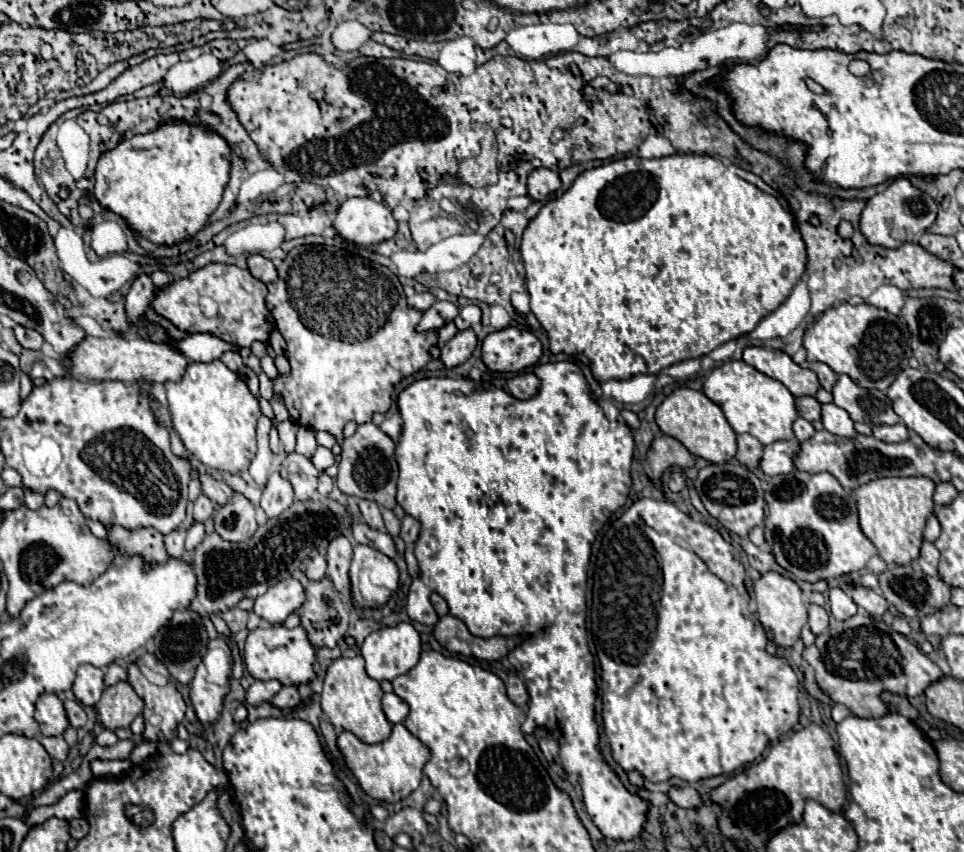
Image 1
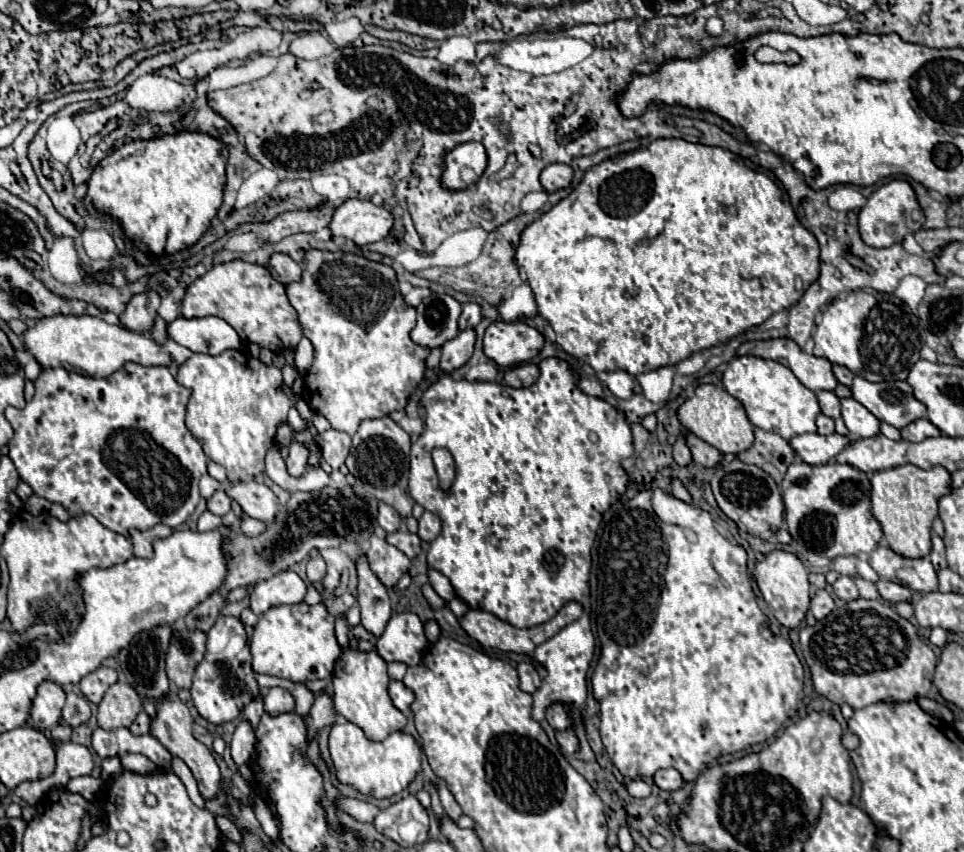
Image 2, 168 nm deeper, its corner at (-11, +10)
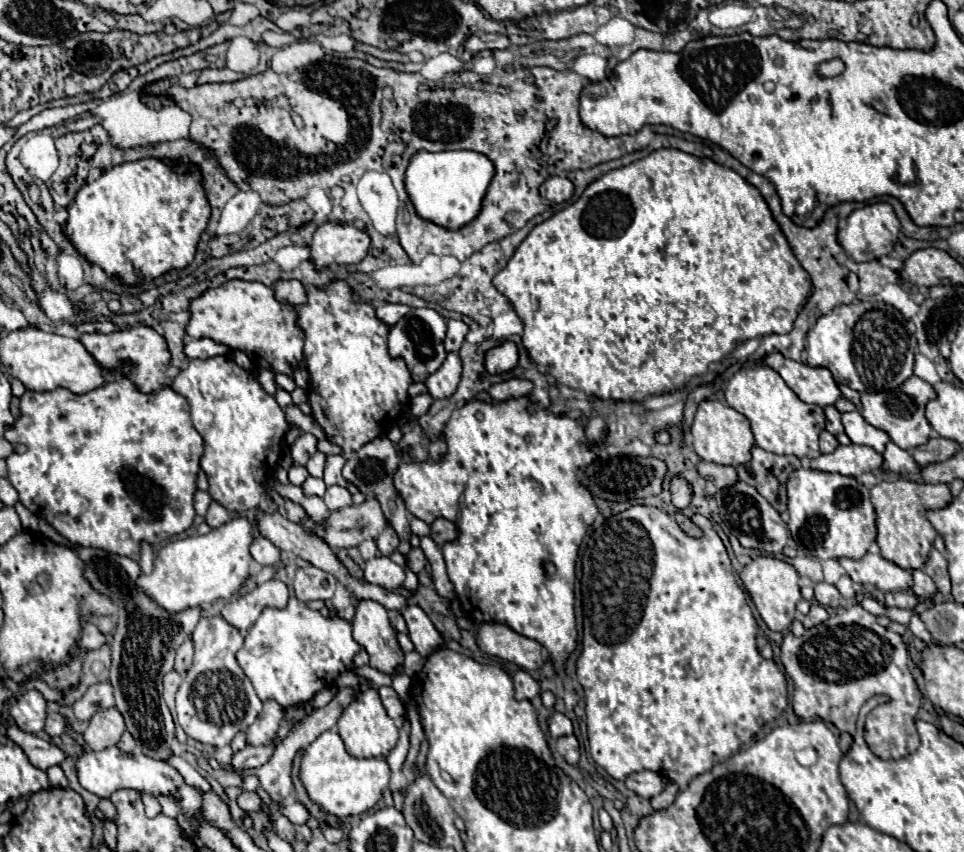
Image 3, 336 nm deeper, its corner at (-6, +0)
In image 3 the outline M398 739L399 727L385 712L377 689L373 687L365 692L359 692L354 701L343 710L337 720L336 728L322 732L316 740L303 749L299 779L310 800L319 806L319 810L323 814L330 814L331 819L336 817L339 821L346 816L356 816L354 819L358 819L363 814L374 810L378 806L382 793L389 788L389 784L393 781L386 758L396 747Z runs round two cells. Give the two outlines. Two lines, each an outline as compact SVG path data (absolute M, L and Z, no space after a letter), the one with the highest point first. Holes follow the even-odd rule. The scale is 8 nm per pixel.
M375 687L359 692L354 701L343 710L337 720L336 730L344 741L346 752L359 759L386 759L399 739L399 727L385 712Z
M336 728L322 732L316 740L303 749L304 754L300 760L299 779L308 793L308 797L313 804L319 806L319 810L323 814L330 814L330 818L336 817L342 821L346 816L356 816L354 819L360 818L363 814L374 810L378 806L382 793L389 788L389 784L393 781L390 768L383 758L359 759L354 758L346 752L344 741L340 738Z

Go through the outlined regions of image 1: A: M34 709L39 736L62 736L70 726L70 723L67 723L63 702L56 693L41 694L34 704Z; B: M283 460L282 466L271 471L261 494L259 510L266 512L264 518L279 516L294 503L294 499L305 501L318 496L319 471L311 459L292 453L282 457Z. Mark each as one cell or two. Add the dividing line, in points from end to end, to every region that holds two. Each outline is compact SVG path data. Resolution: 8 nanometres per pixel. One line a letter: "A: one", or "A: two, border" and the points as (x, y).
A: one
B: two, border (277, 467), (290, 483), (295, 498)

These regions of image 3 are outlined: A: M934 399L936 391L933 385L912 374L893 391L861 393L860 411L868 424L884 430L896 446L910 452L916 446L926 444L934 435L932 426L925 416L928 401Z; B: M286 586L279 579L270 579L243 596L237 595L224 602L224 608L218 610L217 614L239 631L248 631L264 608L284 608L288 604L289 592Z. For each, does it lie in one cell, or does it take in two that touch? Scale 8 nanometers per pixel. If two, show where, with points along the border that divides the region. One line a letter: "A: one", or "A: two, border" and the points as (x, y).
A: one
B: one

